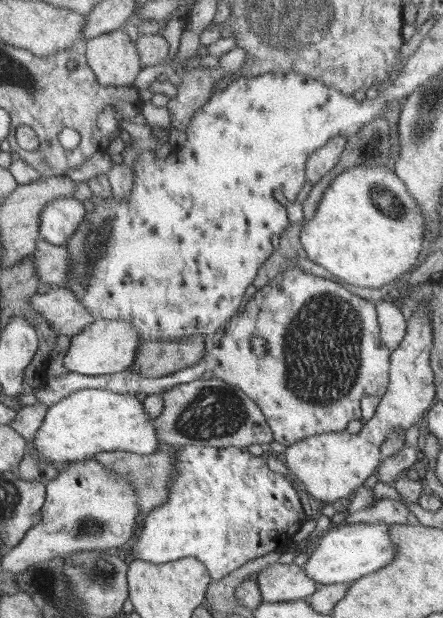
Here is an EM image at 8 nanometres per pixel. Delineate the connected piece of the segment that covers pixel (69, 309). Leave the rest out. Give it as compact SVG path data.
M54 287L44 294L36 293L30 298L30 304L45 317L58 335L77 335L96 320L90 309L64 287Z

